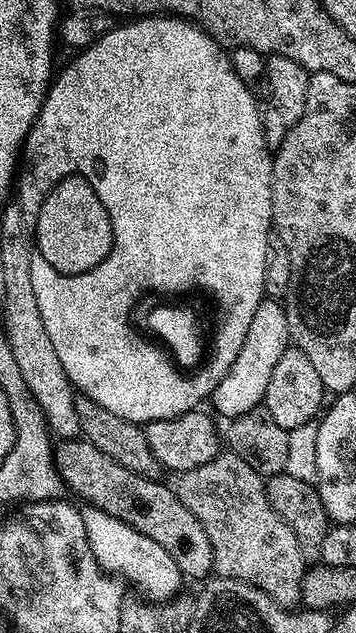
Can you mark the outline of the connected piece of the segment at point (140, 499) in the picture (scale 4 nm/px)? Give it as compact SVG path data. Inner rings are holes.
M86 438L65 439L54 444L55 467L59 471L62 482L77 495L84 495L86 502L92 507L101 509L121 521L125 521L137 533L145 533L145 537L157 541L173 561L183 570L188 580L203 581L212 574L213 545L209 545L209 537L193 517L189 509L179 500L178 494L171 491L163 481L146 479L143 475L133 473L133 469L125 469L113 457L105 457L101 449L97 449Z

